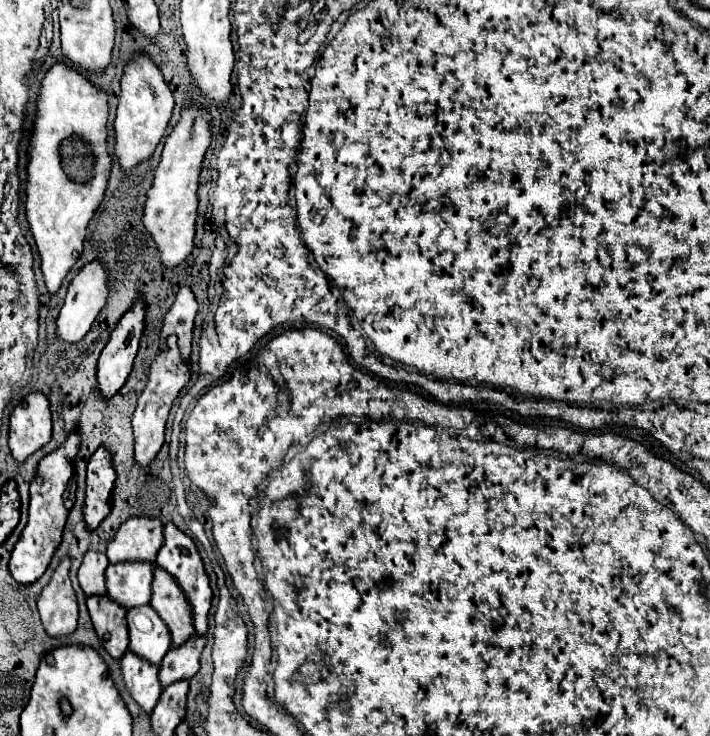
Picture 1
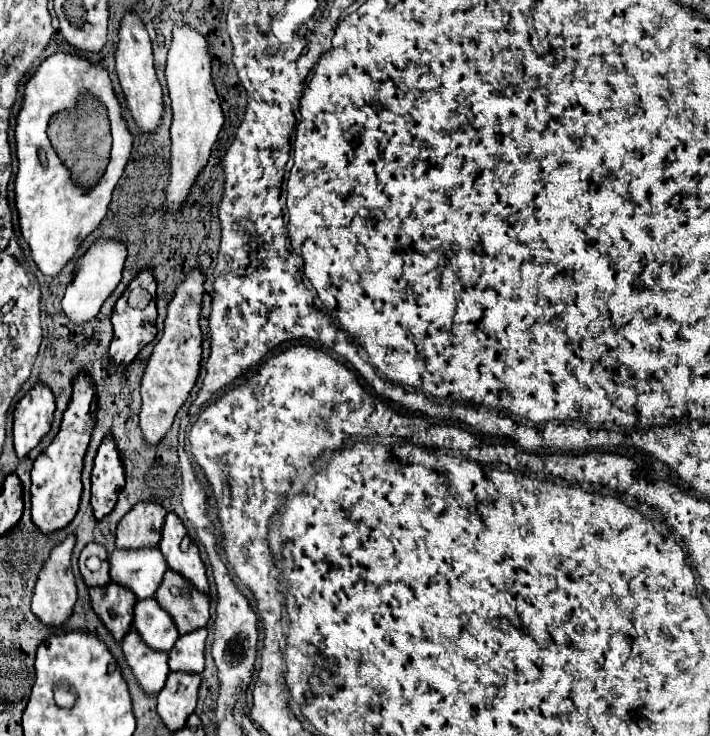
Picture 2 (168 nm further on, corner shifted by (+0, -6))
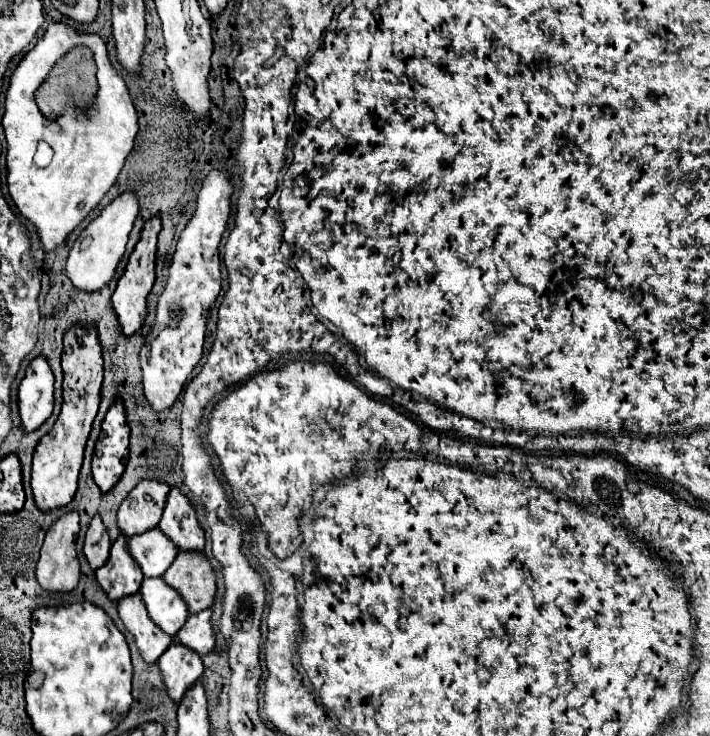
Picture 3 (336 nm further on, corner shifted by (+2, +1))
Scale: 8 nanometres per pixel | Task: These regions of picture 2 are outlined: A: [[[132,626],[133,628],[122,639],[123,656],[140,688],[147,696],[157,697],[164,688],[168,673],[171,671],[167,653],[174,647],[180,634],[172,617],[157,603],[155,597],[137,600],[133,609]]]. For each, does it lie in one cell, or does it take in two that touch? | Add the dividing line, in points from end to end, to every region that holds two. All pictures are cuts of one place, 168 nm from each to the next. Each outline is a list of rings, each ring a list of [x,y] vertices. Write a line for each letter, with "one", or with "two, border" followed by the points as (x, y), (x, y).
A: two, border (133, 626), (139, 637), (149, 647), (166, 653)

